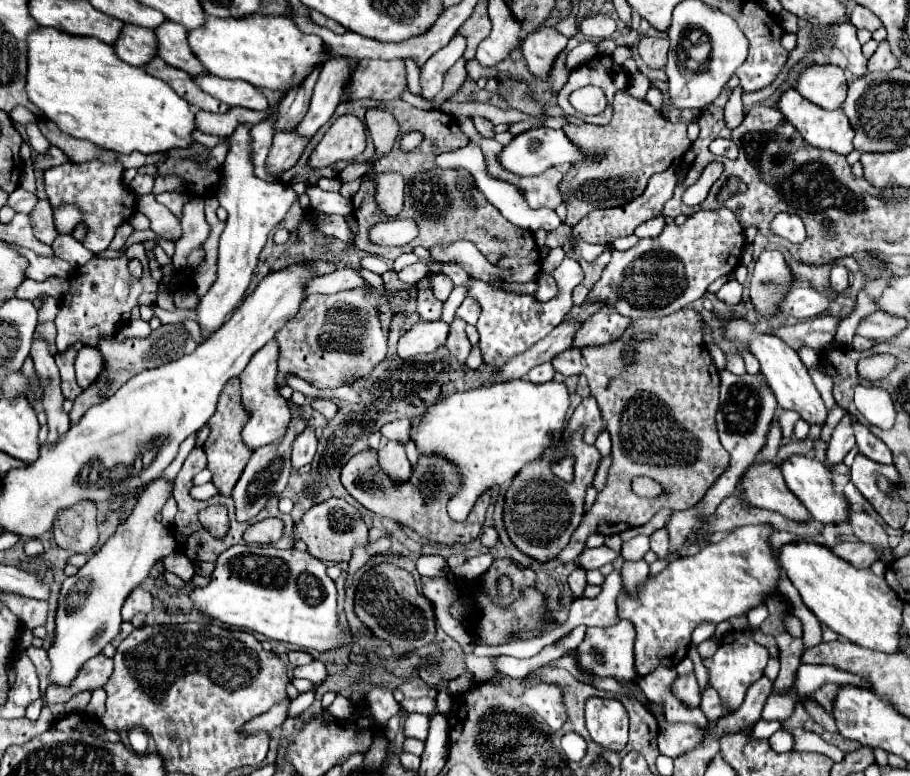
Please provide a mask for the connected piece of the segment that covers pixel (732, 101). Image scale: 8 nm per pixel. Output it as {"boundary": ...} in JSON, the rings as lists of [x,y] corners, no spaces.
{"boundary":[[[738,85],[738,87],[732,91],[732,95],[730,95],[730,99],[728,99],[726,107],[724,107],[724,119],[726,119],[726,127],[728,127],[728,129],[738,127],[740,121],[744,119],[744,107],[742,107],[740,95],[742,95],[742,87]]]}

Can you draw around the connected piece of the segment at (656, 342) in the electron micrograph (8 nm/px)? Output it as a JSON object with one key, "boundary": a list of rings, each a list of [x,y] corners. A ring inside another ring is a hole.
{"boundary":[[[684,308],[666,317],[644,317],[632,323],[630,333],[636,335],[636,331],[648,331],[650,335],[656,335],[656,339],[644,339],[644,343],[640,343],[640,351],[636,351],[636,363],[632,363],[632,367],[624,363],[624,343],[628,343],[626,333],[614,343],[608,343],[604,347],[586,347],[586,349],[570,347],[550,361],[552,367],[562,375],[586,375],[590,391],[598,401],[602,417],[606,421],[606,429],[612,435],[612,457],[614,457],[604,491],[598,493],[592,509],[584,515],[570,543],[556,557],[562,563],[570,563],[578,559],[578,555],[584,549],[586,537],[592,531],[602,535],[616,535],[626,529],[648,523],[648,519],[652,519],[652,515],[656,515],[656,511],[660,509],[682,511],[694,507],[710,489],[710,485],[724,473],[730,461],[728,451],[722,449],[722,443],[718,439],[716,411],[720,405],[718,399],[720,377],[704,345],[702,316],[692,309]],[[636,475],[652,477],[666,489],[666,493],[654,501],[636,497],[630,491],[630,479]]]}

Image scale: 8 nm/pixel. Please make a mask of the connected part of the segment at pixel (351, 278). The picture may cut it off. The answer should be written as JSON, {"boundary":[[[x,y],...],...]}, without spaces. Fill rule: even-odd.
{"boundary":[[[340,269],[336,273],[324,275],[322,279],[314,279],[308,283],[308,293],[338,293],[344,289],[362,287],[362,277],[352,269]]]}

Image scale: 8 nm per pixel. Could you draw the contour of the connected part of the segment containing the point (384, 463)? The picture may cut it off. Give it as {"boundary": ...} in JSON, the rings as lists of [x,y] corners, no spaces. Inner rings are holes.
{"boundary":[[[386,441],[378,451],[380,467],[394,479],[406,481],[410,477],[410,461],[406,457],[406,449],[400,441]]]}

